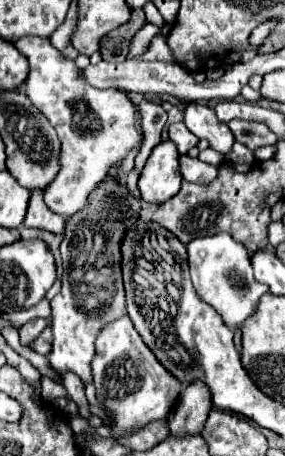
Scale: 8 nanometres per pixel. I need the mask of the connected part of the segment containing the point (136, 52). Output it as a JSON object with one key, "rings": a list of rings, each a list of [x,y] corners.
{"rings":[[[146,23],[140,31],[136,31],[136,35],[132,37],[132,41],[130,41],[130,47],[128,47],[128,57],[126,59],[136,59],[136,57],[140,57],[140,55],[144,55],[148,49],[148,43],[150,43],[150,39],[154,37],[158,33],[158,29],[154,27],[154,25],[150,25],[150,23]]]}

